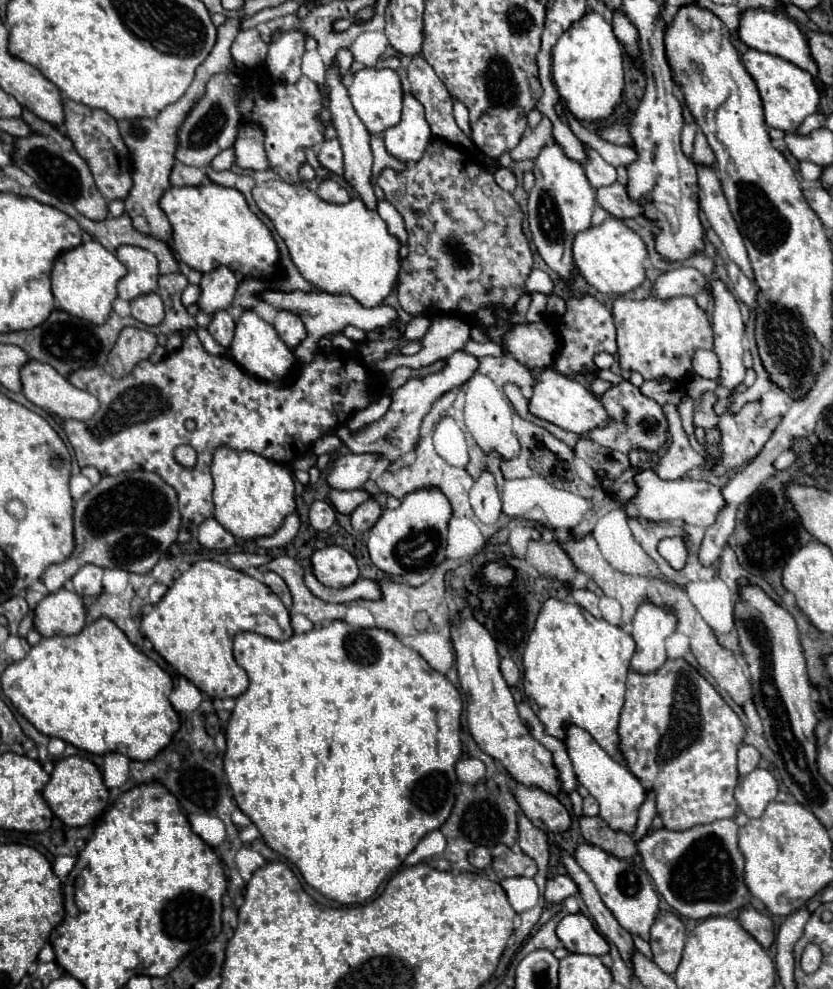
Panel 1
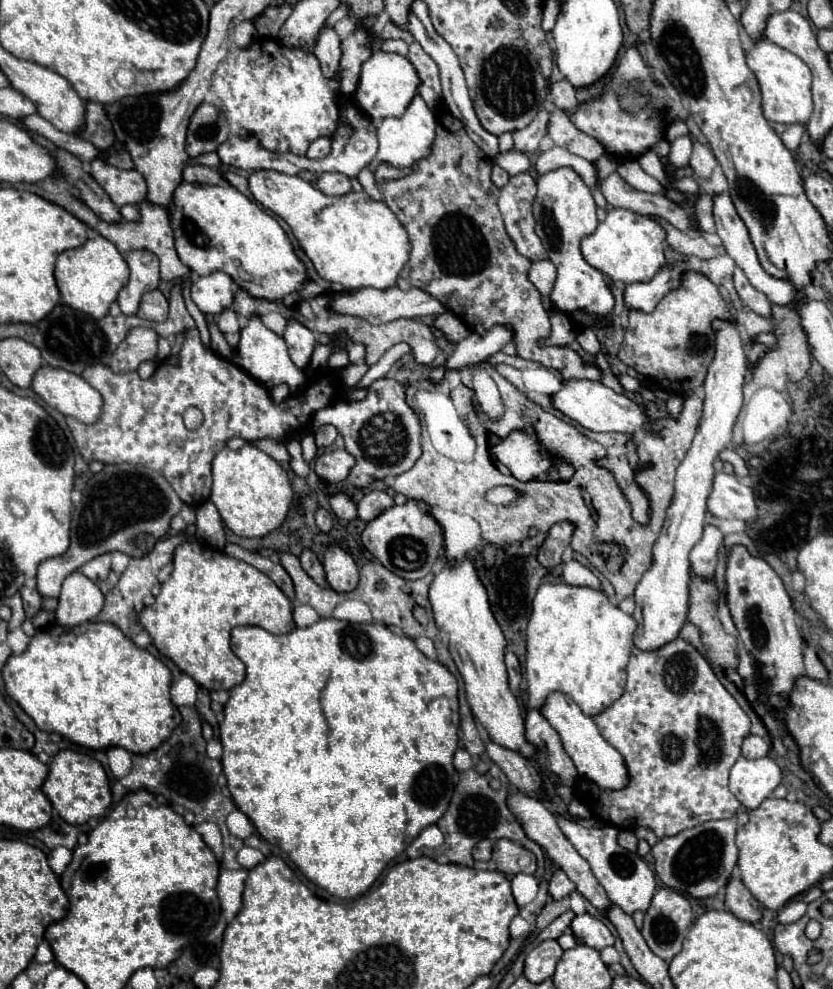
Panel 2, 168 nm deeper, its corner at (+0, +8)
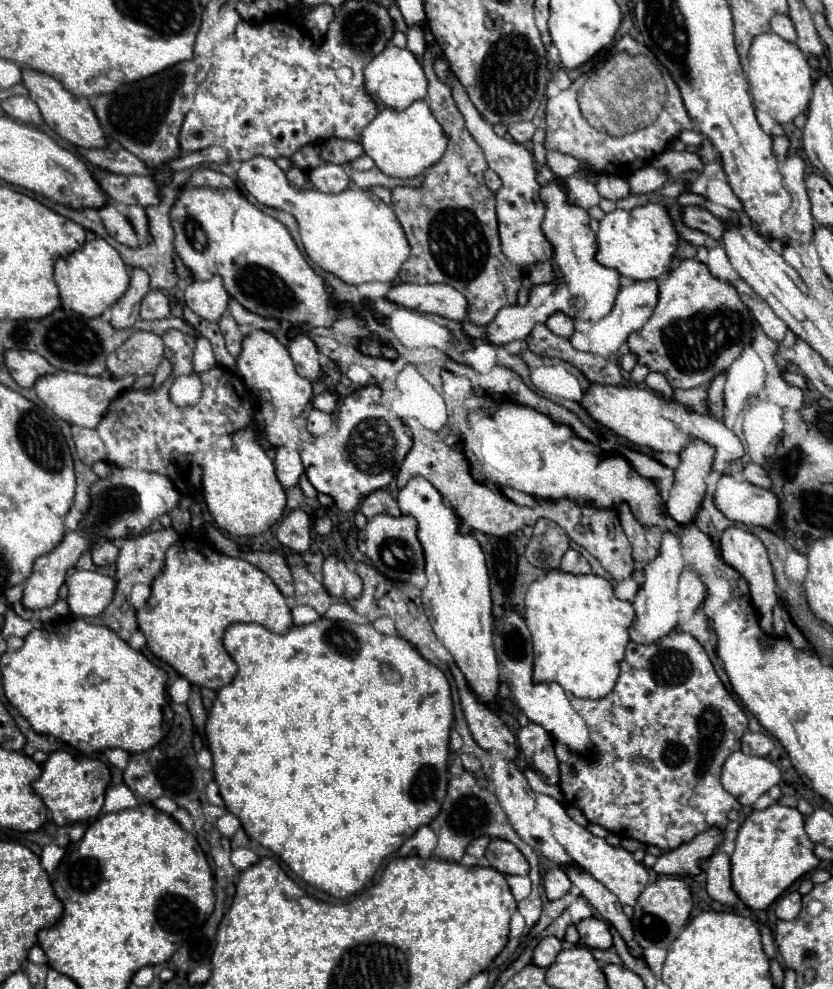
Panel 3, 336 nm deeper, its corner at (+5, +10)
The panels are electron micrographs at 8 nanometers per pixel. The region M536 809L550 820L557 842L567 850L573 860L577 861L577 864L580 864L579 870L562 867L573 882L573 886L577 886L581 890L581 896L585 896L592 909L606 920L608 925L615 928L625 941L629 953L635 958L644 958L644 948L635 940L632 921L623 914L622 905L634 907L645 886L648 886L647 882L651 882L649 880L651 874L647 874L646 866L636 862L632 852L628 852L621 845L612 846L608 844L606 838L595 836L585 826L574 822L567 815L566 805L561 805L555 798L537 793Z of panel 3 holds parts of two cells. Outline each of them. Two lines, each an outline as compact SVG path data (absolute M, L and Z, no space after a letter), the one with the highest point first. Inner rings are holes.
M537 793L536 809L550 820L555 839L567 850L569 856L580 864L579 868L589 872L597 882L601 882L609 892L615 894L622 905L635 906L645 886L648 886L647 882L651 882L649 880L651 874L647 874L644 864L635 861L632 852L628 852L621 845L612 846L608 844L606 838L591 834L585 826L577 824L567 815L566 805L561 805L551 796Z
M562 867L567 873L573 886L577 886L581 890L581 896L585 896L585 900L591 904L592 909L598 913L602 919L606 920L608 925L613 926L625 941L625 945L629 953L635 958L644 958L644 948L635 940L632 921L623 914L622 904L615 894L612 894L601 884L597 882L589 872L579 868L579 870L571 870Z

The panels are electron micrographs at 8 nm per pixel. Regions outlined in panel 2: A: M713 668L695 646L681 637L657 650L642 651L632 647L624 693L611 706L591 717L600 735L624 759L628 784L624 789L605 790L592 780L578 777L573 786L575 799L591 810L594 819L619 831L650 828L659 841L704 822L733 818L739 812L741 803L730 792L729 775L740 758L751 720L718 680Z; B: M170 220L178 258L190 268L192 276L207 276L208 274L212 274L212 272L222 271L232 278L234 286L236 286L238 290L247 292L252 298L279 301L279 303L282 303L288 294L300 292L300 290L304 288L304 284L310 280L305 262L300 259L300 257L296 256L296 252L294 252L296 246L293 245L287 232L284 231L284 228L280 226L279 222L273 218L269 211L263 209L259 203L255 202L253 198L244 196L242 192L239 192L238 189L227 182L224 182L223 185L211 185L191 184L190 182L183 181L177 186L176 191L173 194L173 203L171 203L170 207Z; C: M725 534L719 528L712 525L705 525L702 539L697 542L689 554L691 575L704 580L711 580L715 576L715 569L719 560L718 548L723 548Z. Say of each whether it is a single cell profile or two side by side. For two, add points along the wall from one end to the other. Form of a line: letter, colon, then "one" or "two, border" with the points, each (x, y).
A: one
B: one
C: one

